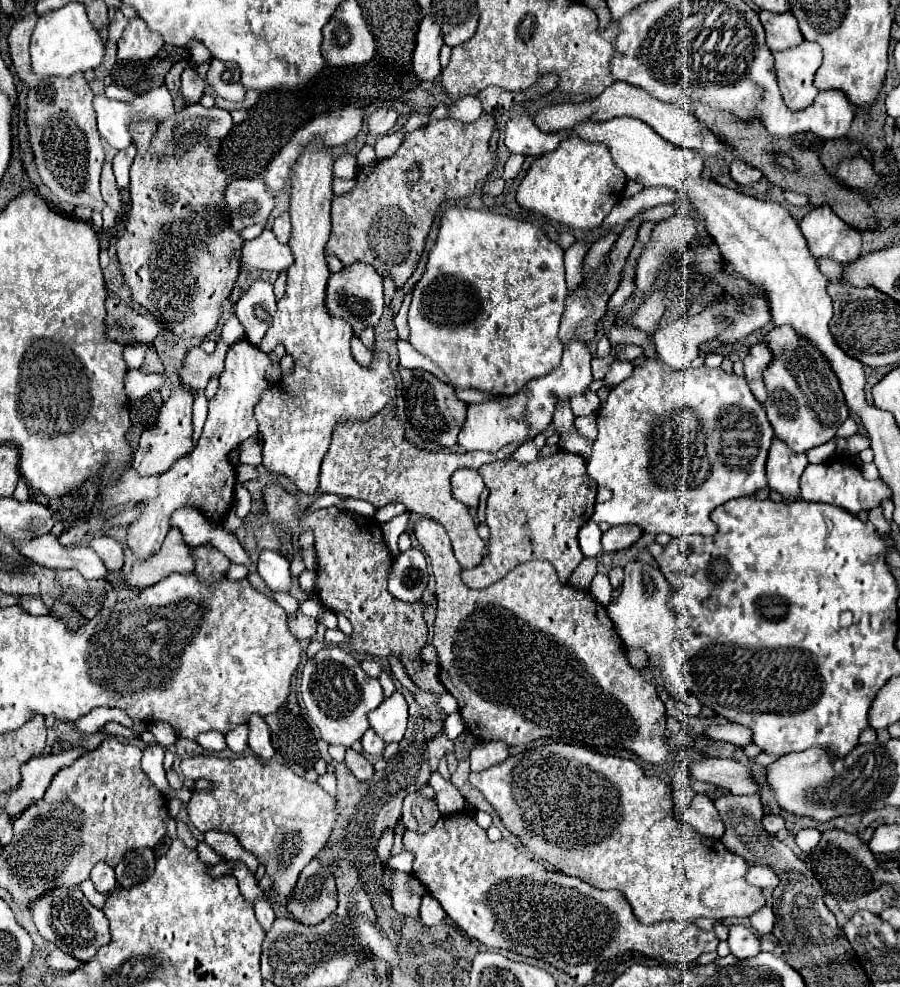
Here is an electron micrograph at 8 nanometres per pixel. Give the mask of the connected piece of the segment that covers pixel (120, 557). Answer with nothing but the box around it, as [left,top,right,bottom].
[91,536,125,570]

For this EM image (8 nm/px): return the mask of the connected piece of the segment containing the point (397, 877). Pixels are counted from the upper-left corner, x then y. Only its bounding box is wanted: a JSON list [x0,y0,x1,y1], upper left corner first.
[391,872,421,918]

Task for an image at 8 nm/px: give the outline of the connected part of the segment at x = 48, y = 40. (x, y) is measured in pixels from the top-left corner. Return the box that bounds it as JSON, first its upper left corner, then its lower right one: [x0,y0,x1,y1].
[31,2,105,76]

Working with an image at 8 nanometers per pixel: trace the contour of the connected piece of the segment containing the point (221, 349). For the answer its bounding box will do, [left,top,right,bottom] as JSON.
[177,340,229,390]

